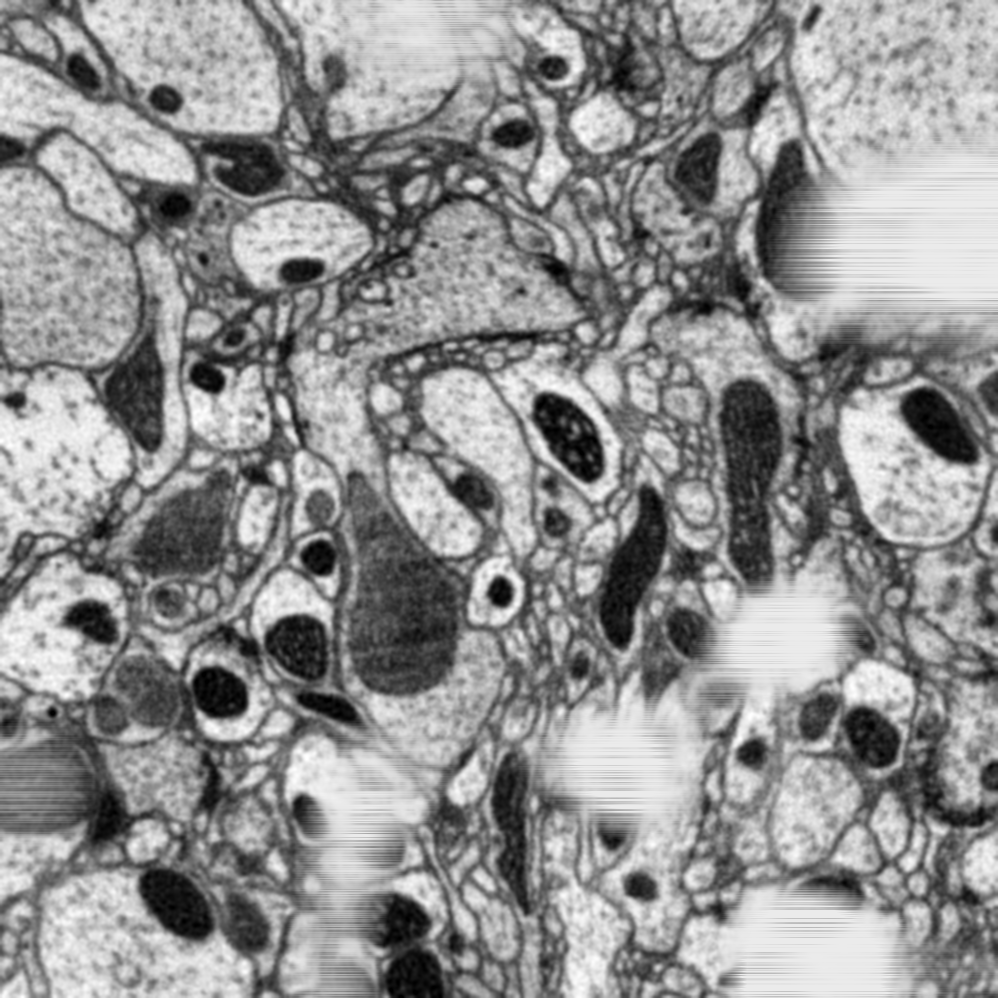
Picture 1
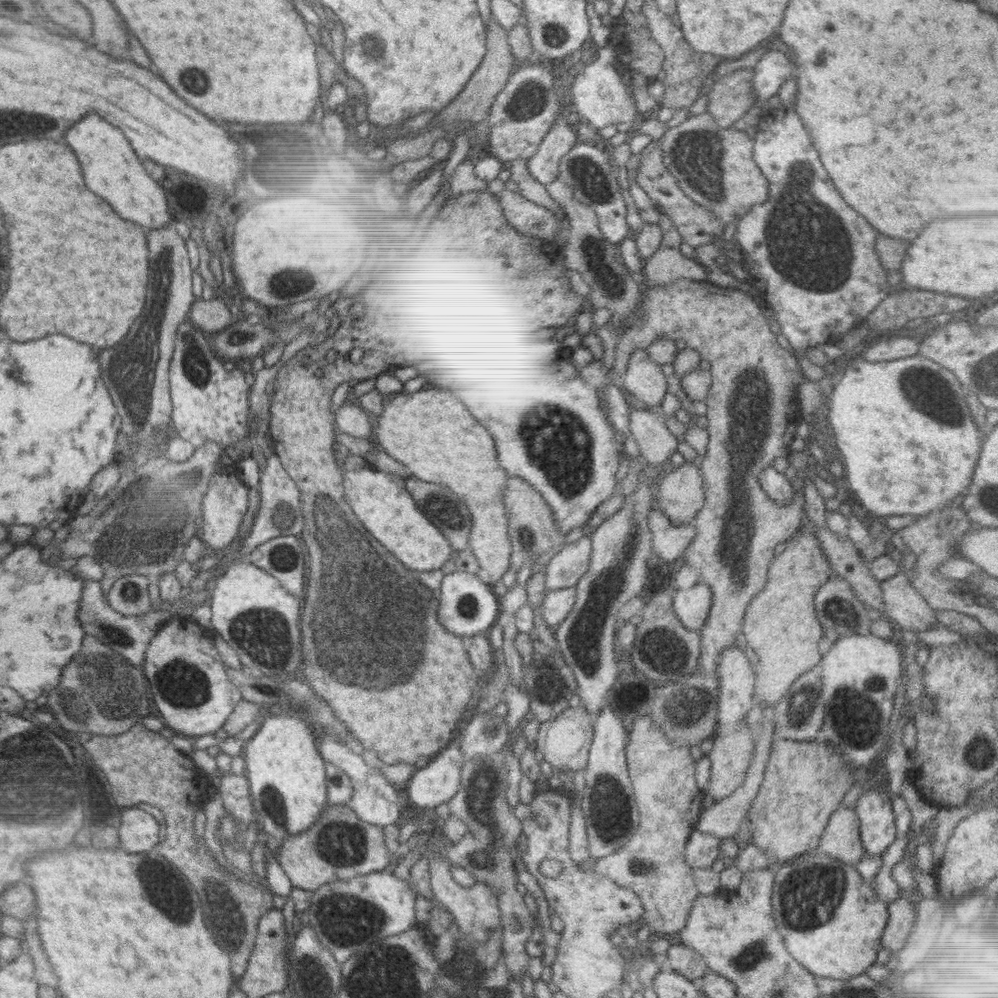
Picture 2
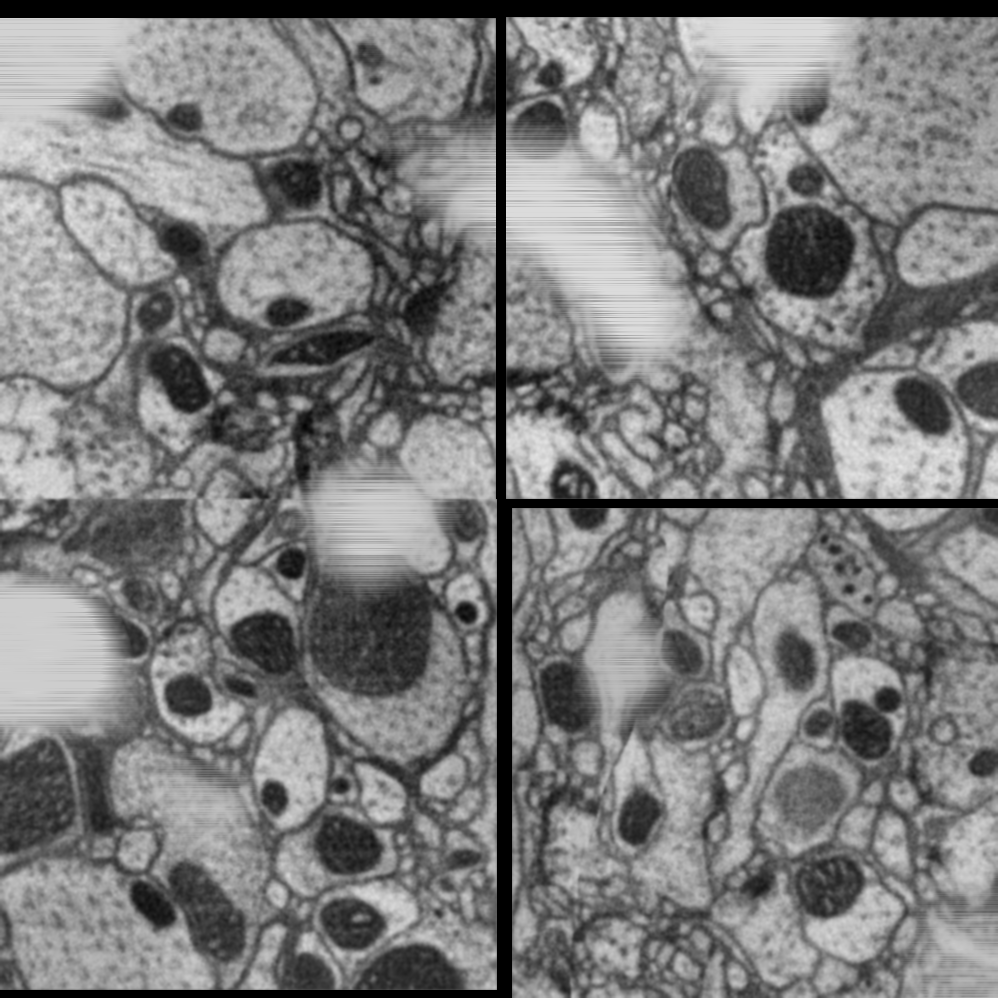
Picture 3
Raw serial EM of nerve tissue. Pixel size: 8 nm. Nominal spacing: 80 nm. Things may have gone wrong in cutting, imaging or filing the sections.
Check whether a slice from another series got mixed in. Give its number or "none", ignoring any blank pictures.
none

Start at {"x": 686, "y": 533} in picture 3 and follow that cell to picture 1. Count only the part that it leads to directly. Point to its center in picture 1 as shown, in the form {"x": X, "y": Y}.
{"x": 694, "y": 539}

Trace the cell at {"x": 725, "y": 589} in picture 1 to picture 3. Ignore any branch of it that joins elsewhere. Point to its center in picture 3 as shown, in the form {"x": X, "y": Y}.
{"x": 700, "y": 610}

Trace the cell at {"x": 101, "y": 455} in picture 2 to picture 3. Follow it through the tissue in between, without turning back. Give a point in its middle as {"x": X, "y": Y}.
{"x": 10, "y": 431}

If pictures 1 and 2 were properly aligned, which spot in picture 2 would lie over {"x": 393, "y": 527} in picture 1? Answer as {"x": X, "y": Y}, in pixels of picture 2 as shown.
{"x": 359, "y": 538}

